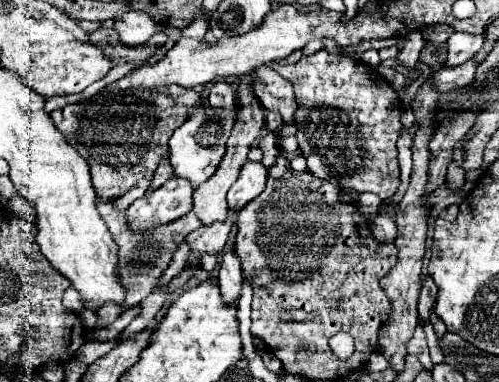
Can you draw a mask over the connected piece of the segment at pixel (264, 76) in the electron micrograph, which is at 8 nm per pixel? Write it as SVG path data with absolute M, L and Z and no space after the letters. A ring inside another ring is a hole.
M260 66L252 72L252 90L260 106L280 112L286 124L294 124L294 90L288 80L278 76L272 66Z

